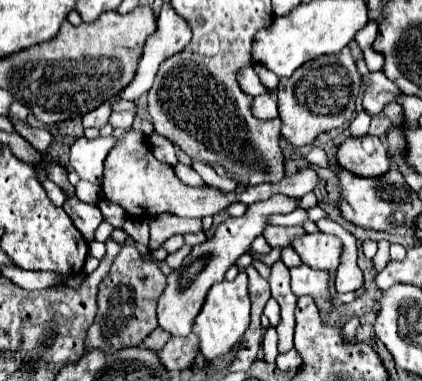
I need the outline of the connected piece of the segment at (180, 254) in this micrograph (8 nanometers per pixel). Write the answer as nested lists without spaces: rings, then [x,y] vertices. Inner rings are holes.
[[[185,245],[185,247],[181,247],[179,251],[175,251],[175,253],[171,253],[171,255],[167,255],[167,259],[165,259],[165,263],[171,267],[171,269],[177,269],[179,265],[181,265],[181,261],[183,261],[183,257],[187,255],[191,251],[191,247],[189,245]]]

